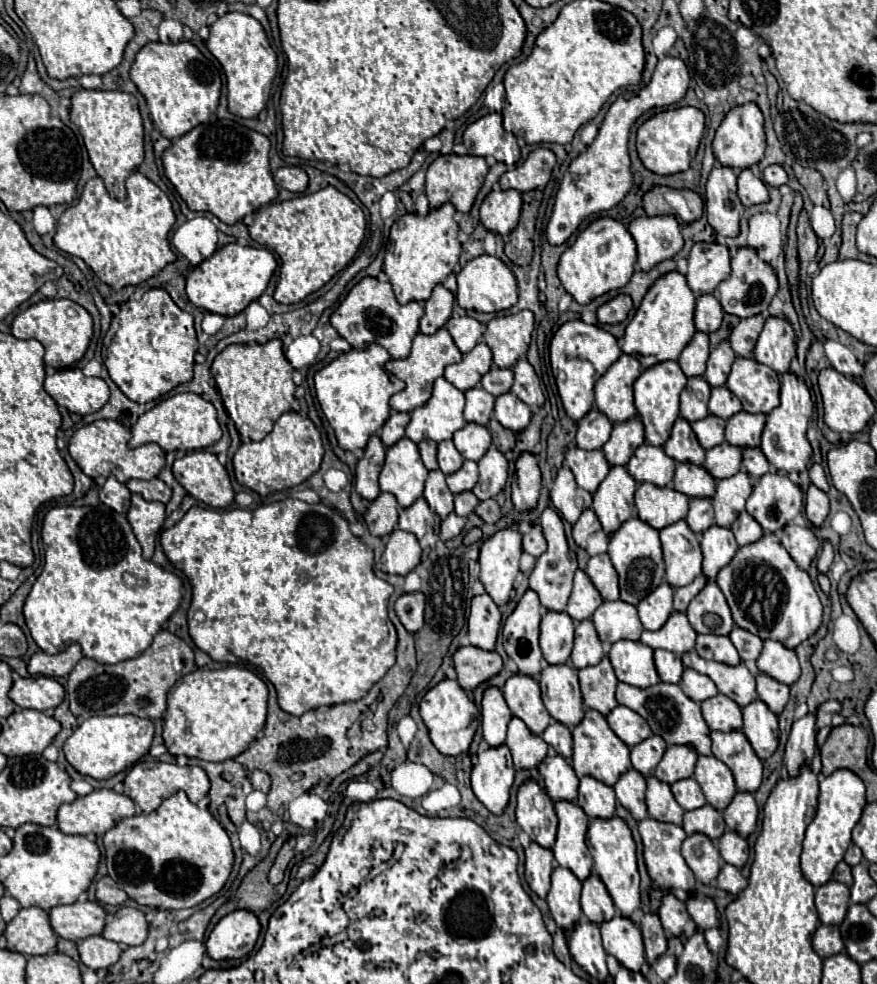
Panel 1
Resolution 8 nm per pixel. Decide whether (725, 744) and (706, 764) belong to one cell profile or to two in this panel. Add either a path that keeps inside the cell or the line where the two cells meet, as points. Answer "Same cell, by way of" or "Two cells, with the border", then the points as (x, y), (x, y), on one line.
Two cells, with the border (712, 754), (729, 767), (735, 778), (738, 790)

